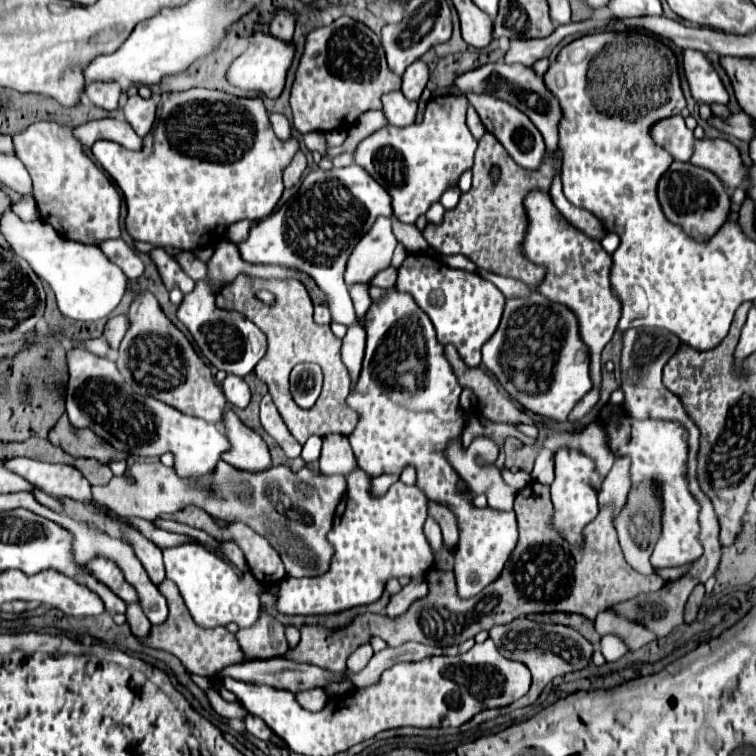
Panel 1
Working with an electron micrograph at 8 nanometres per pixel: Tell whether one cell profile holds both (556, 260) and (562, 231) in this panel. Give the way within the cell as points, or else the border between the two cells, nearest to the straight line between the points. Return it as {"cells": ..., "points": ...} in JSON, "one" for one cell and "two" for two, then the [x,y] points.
{"cells":"one","points":[[562,246]]}

